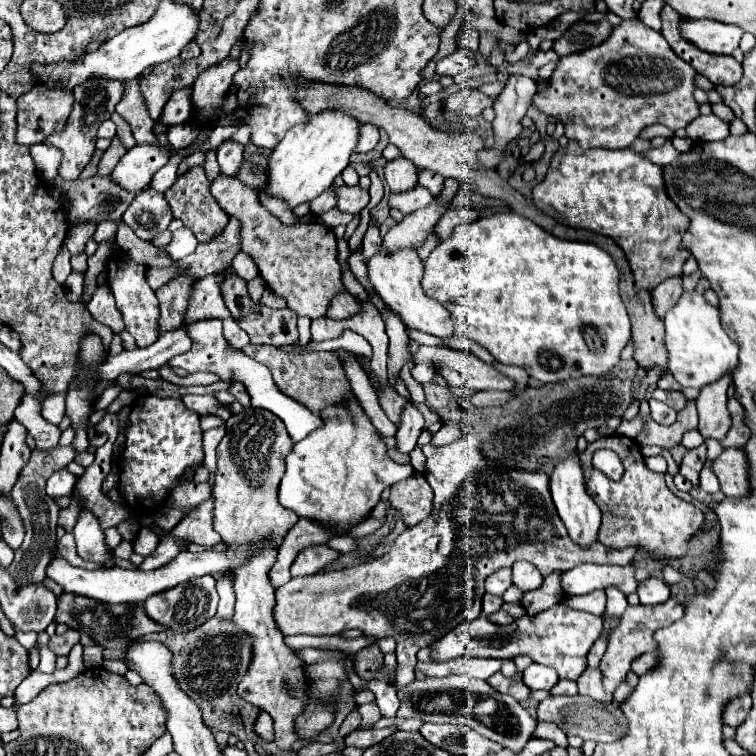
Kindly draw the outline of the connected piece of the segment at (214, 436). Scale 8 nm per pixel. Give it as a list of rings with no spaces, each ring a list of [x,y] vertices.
[[[224,426],[220,428],[212,428],[212,430],[206,430],[204,436],[202,436],[202,442],[204,442],[204,466],[210,470],[210,478],[208,478],[208,484],[210,488],[214,490],[214,478],[216,478],[216,446],[220,444],[224,436]]]

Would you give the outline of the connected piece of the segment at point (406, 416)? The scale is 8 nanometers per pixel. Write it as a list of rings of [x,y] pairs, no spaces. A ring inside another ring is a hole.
[[[408,402],[402,412],[402,424],[396,434],[396,450],[410,454],[416,448],[416,442],[422,430],[424,430],[422,414],[412,406],[412,402]]]

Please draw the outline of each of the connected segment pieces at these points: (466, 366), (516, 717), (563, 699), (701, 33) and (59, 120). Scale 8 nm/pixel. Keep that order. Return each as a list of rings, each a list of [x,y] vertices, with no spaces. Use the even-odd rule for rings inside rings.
[[[420,346],[414,354],[414,362],[432,364],[438,374],[456,388],[470,390],[508,390],[516,388],[516,382],[496,372],[490,364],[482,362],[478,356],[452,350],[444,346]]]
[[[466,674],[414,680],[410,686],[398,692],[398,698],[402,704],[396,716],[400,718],[418,718],[422,722],[434,724],[466,724],[482,736],[502,744],[504,748],[510,748],[512,752],[520,752],[528,744],[538,724],[538,720],[532,718],[530,712],[510,694],[498,694],[488,682]],[[490,700],[494,700],[494,710],[488,708]]]
[[[550,696],[538,704],[538,720],[550,720],[558,724],[566,736],[580,736],[582,740],[614,742],[626,734],[626,718],[622,710],[612,704],[598,704],[584,696]]]
[[[688,20],[682,24],[682,36],[700,50],[712,54],[732,54],[744,30],[736,24],[722,24],[716,20]]]
[[[34,86],[34,90],[16,98],[16,142],[32,146],[44,142],[50,134],[62,132],[74,96],[64,90]]]

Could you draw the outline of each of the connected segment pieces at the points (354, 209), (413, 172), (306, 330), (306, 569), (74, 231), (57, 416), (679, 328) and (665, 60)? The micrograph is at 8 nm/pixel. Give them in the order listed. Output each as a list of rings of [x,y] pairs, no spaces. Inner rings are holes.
[[[330,186],[330,190],[334,190],[336,200],[338,200],[338,210],[342,212],[350,212],[350,214],[360,214],[360,210],[368,204],[370,196],[368,190],[360,188],[360,186]]]
[[[398,158],[384,166],[384,178],[390,186],[390,192],[402,194],[412,190],[418,184],[418,168],[410,164],[410,160]]]
[[[299,317],[297,321],[297,328],[299,332],[299,343],[302,346],[308,344],[312,339],[310,332],[311,319],[308,317]]]
[[[322,544],[322,546],[310,546],[310,548],[302,550],[302,552],[296,556],[296,560],[294,560],[290,572],[292,572],[292,576],[316,574],[318,570],[326,568],[328,564],[332,564],[338,556],[340,556],[340,552],[328,548],[326,544]]]
[[[84,222],[82,226],[72,226],[66,238],[66,248],[70,250],[70,254],[84,252],[84,244],[88,238],[92,238],[94,232],[96,232],[96,222]]]
[[[62,394],[58,396],[48,396],[42,402],[42,416],[50,424],[60,424],[64,418],[64,404],[62,404]]]
[[[698,290],[684,292],[680,300],[666,312],[666,348],[668,348],[668,370],[686,388],[702,388],[738,364],[738,346],[732,344],[720,324],[720,310],[712,306]]]
[[[632,18],[614,26],[602,44],[560,58],[558,68],[550,76],[550,88],[538,90],[532,104],[544,110],[548,116],[560,118],[566,126],[566,136],[570,140],[576,138],[582,148],[618,150],[628,148],[646,126],[662,124],[670,130],[678,130],[686,128],[694,118],[698,118],[698,102],[692,96],[694,76],[696,70],[672,52],[660,32],[648,28],[640,18]]]

